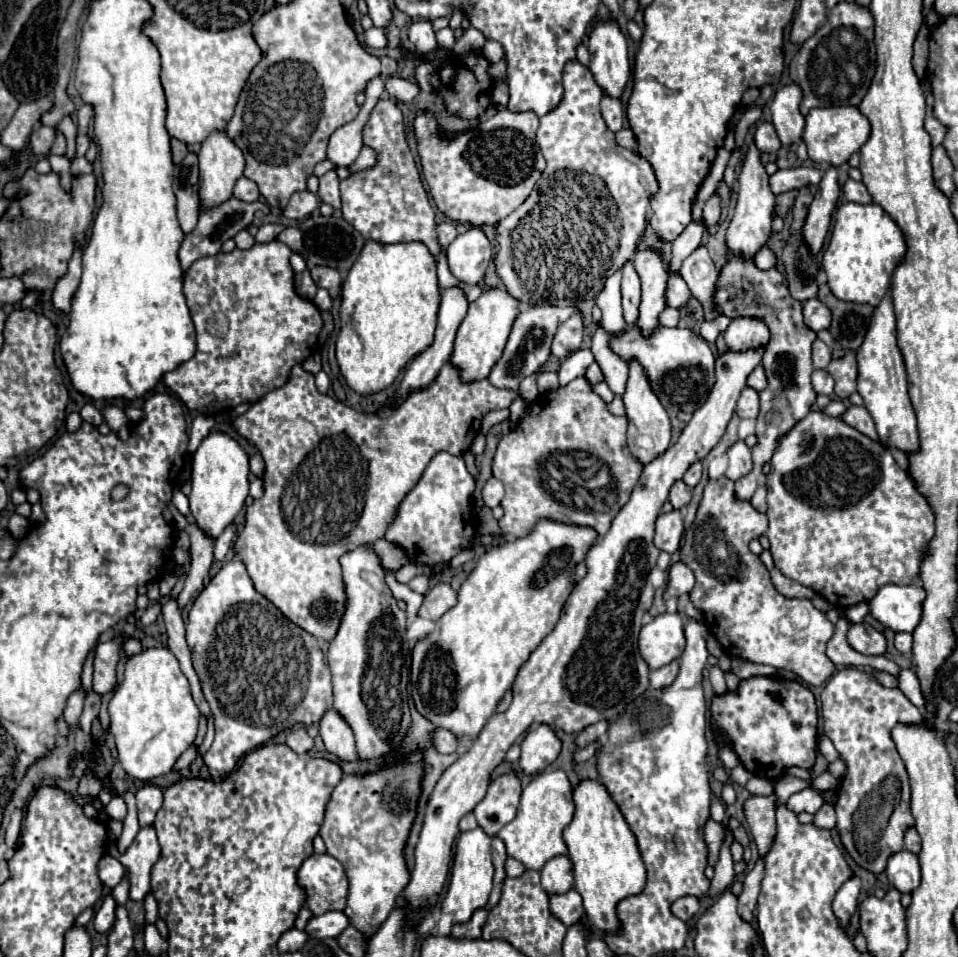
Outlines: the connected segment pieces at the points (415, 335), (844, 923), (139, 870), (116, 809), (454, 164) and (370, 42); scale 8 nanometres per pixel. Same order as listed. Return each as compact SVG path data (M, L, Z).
M368 240L350 268L346 282L342 284L340 304L340 334L336 340L336 360L352 390L358 394L370 394L390 386L400 370L434 340L436 316L440 306L440 288L436 278L436 258L422 242L404 244L378 244Z
M852 876L848 882L844 882L844 886L838 890L832 902L834 916L842 930L848 930L850 926L850 918L854 916L856 906L858 906L858 894L860 894L860 880L858 876Z
M154 826L140 828L134 842L118 860L130 874L130 898L144 900L150 892L150 870L160 856L160 846Z
M114 796L114 798L110 800L110 804L106 806L106 812L108 812L108 816L110 816L112 820L122 822L122 820L126 818L126 804L124 804L124 800L122 800L120 796Z
M498 110L496 116L454 140L444 140L434 132L434 118L428 112L416 118L414 128L432 200L454 222L496 226L528 198L546 168L546 160L536 144L538 116L532 112Z
M378 28L366 30L366 32L364 32L364 42L366 42L366 46L372 46L372 48L384 48L384 46L388 44L384 32L378 30Z

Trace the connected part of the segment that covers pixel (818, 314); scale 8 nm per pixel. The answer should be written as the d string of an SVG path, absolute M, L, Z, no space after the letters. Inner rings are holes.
M816 298L804 302L804 322L808 328L812 328L814 332L818 330L826 330L830 326L832 314L830 310Z

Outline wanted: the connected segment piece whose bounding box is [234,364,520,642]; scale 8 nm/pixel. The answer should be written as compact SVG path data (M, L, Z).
M296 364L290 372L290 378L284 386L268 392L262 400L258 400L256 404L252 404L252 408L238 416L234 426L236 430L248 438L260 452L262 452L262 458L266 462L266 472L264 472L264 496L260 500L254 500L252 506L248 506L248 520L242 528L242 532L238 534L236 538L236 544L234 544L234 550L236 554L240 556L240 560L246 564L246 570L254 582L254 588L264 594L264 598L268 598L286 618L290 618L292 622L296 622L302 630L306 630L308 634L320 638L320 640L326 640L330 642L338 630L338 624L340 624L340 618L344 614L344 582L342 582L342 570L340 570L340 556L346 554L348 550L354 550L356 546L360 544L374 544L378 538L384 538L384 530L388 528L388 524L392 522L394 514L396 514L396 508L398 504L402 502L402 498L414 488L414 484L420 480L424 468L428 466L428 462L432 460L432 456L440 450L446 450L454 456L460 456L464 454L472 440L476 438L476 434L480 432L480 422L484 418L484 414L488 414L490 410L502 410L502 408L508 408L512 404L512 400L516 400L520 394L518 390L500 390L496 386L490 384L488 378L482 378L482 380L472 380L472 382L464 382L460 378L460 370L454 366L454 364L444 364L438 378L434 380L432 386L428 386L426 390L422 392L416 392L416 394L410 394L406 398L404 404L400 406L392 406L392 408L382 408L380 412L376 414L358 414L356 410L344 406L342 402L330 398L330 396L324 396L318 392L316 384L314 384L314 376L308 374L300 364Z

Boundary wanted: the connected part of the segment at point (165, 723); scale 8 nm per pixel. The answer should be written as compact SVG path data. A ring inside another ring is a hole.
M160 646L144 650L126 662L124 680L110 704L110 728L116 738L118 762L134 780L152 780L168 774L178 756L194 744L200 710L192 700L190 684L176 656Z

